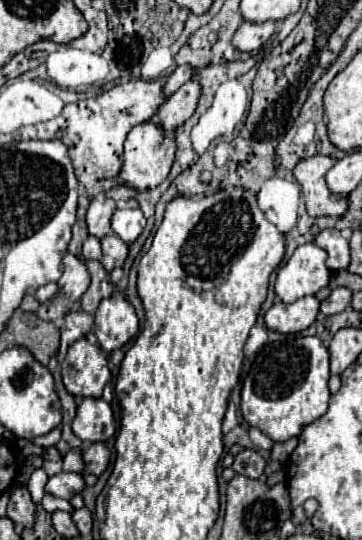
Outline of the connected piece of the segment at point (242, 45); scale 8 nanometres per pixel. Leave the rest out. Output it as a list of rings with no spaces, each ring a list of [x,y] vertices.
[[[243,21],[233,37],[233,45],[239,51],[257,51],[269,41],[273,33],[275,33],[275,21],[265,21],[265,23]]]

